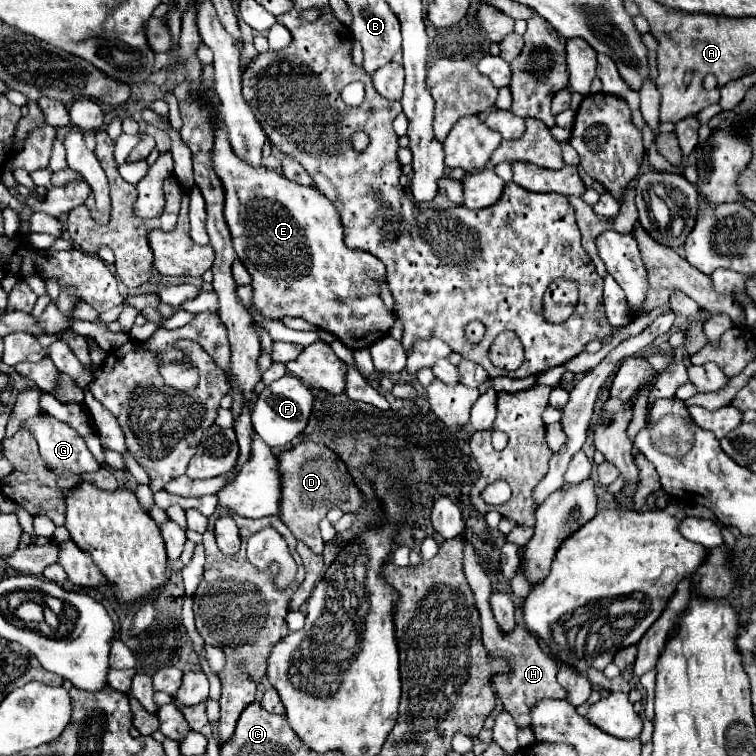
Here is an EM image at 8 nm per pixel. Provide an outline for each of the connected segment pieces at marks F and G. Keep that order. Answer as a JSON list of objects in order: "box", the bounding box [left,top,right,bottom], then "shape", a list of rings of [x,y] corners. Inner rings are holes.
[{"box":[251,374,313,448],"shape":[[[285,374],[281,380],[267,386],[263,390],[263,394],[259,394],[259,398],[253,406],[253,414],[251,414],[253,428],[269,448],[283,448],[305,430],[309,416],[311,416],[311,408],[313,408],[311,388],[305,386],[299,378]]]},{"box":[25,414,99,476],"shape":[[[39,414],[39,416],[33,416],[29,418],[25,424],[25,428],[29,428],[29,432],[35,434],[37,442],[39,442],[39,448],[43,450],[43,462],[49,466],[49,470],[53,470],[55,474],[61,474],[61,476],[71,476],[71,474],[85,474],[85,472],[95,472],[99,470],[99,464],[97,460],[93,458],[93,454],[89,452],[85,440],[71,428],[67,426],[65,422],[59,422],[55,420],[53,416],[47,416],[47,414]]]}]

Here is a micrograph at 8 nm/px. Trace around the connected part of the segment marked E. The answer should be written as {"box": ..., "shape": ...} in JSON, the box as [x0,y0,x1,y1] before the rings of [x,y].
{"box":[213,114,395,350],"shape":[[[221,114],[215,118],[213,134],[213,170],[225,190],[225,222],[233,238],[233,248],[253,278],[251,310],[271,320],[299,316],[309,324],[331,332],[351,350],[367,348],[375,338],[385,336],[395,322],[395,316],[387,312],[383,300],[379,298],[377,280],[385,276],[385,264],[379,258],[373,258],[369,252],[349,250],[345,246],[343,226],[337,218],[337,210],[333,210],[333,204],[317,188],[297,186],[275,170],[251,166],[237,158],[229,144]]]}

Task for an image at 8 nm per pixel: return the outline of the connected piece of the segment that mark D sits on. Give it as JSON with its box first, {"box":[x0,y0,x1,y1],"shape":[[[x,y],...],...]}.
{"box":[279,442,363,554],"shape":[[[301,442],[297,448],[285,450],[279,456],[279,462],[281,462],[281,476],[283,476],[279,518],[285,522],[285,526],[293,532],[297,540],[303,540],[305,544],[309,544],[313,550],[321,554],[325,544],[319,532],[319,522],[333,506],[341,508],[343,512],[357,512],[363,506],[361,492],[353,484],[345,464],[339,460],[337,466],[337,456],[323,444]]]}

